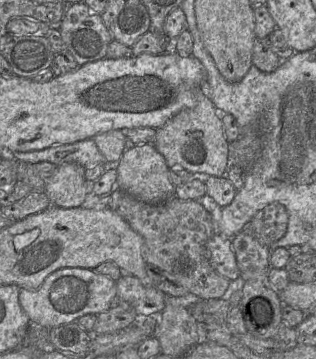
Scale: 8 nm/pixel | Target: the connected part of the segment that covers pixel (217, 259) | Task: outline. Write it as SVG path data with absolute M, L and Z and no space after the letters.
M215 233L206 244L211 266L230 282L240 281L240 270L237 265L232 239Z

